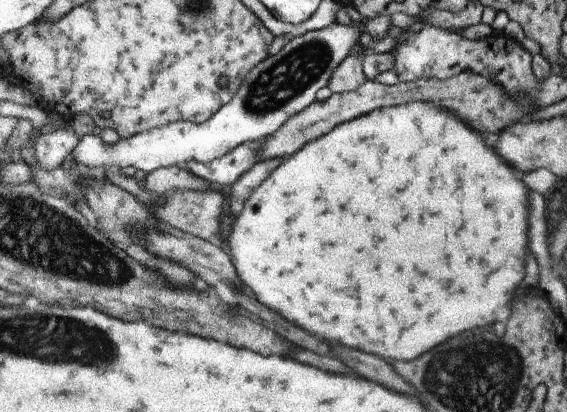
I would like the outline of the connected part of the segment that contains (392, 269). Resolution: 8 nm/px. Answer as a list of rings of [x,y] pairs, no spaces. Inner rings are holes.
[[[425,102],[403,104],[367,112],[351,122],[345,122],[337,126],[335,132],[311,142],[307,148],[287,158],[265,180],[265,184],[255,190],[243,214],[237,216],[229,236],[229,248],[239,276],[247,284],[245,288],[249,288],[247,294],[281,314],[281,318],[285,316],[329,342],[347,344],[389,360],[411,360],[463,330],[491,324],[493,310],[511,300],[513,290],[523,280],[527,256],[527,194],[527,186],[515,178],[513,168],[509,168],[493,148],[487,148],[483,138],[453,116],[453,112]]]

